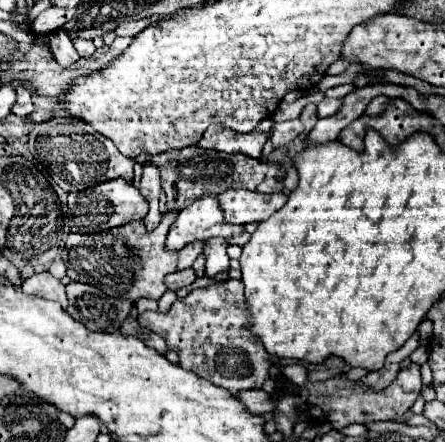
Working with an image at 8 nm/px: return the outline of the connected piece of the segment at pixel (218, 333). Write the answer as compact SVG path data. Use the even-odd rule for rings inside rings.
M225 280L225 282L209 284L207 288L197 288L185 300L177 300L167 314L163 314L159 310L139 314L139 324L143 328L149 328L151 332L159 334L167 342L167 346L179 354L183 368L195 370L201 378L205 378L217 386L223 386L231 392L261 388L263 382L269 378L269 366L271 366L269 354L267 354L263 342L255 334L251 334L251 330L247 328L247 320L249 320L249 310L245 306L241 280Z

